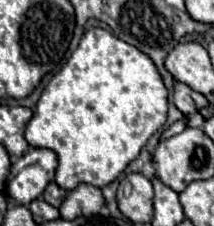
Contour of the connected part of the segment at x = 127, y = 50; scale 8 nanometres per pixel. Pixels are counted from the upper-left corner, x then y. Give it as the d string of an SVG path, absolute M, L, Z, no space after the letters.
M89 28L67 64L47 82L33 110L33 118L25 128L25 140L33 148L49 148L57 154L59 164L55 170L55 182L59 188L73 190L81 182L103 188L139 156L139 150L165 124L165 120L167 90L153 60L111 32L103 28Z

